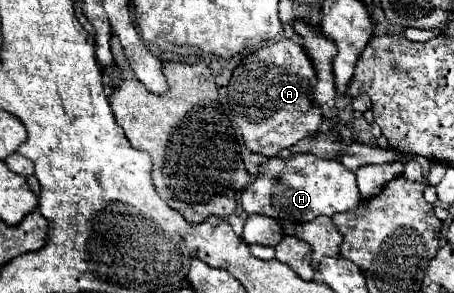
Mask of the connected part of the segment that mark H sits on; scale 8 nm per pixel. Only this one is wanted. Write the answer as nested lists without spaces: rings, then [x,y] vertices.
[[[294,154],[288,158],[274,156],[260,166],[254,182],[250,182],[240,198],[248,214],[266,214],[272,218],[288,218],[308,222],[316,216],[334,216],[358,208],[362,196],[356,186],[356,174],[336,160],[322,160],[312,154]]]

